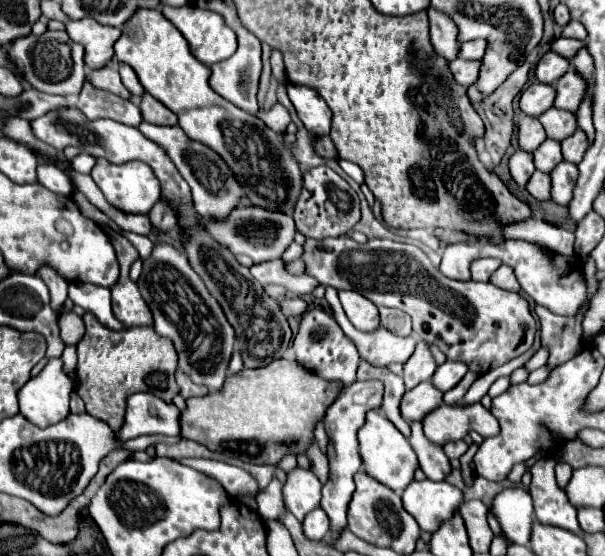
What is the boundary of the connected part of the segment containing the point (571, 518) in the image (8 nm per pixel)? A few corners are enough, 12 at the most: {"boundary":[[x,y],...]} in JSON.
{"boundary":[[555,458],[531,468],[535,516],[581,534],[575,508],[555,482]]}

